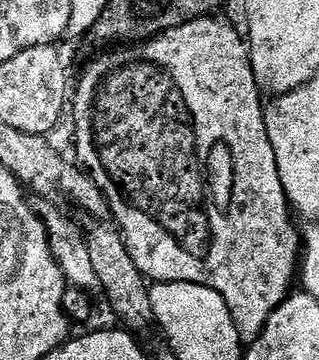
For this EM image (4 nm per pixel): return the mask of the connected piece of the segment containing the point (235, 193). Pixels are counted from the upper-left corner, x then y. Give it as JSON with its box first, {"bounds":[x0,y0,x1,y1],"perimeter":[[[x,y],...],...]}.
{"bounds":[70,16,302,344],"perimeter":[[[201,16],[195,18],[193,22],[182,24],[173,30],[167,30],[164,34],[158,34],[154,38],[141,41],[139,44],[132,44],[127,47],[128,55],[125,58],[116,58],[113,62],[103,62],[102,59],[96,58],[87,68],[84,75],[80,78],[80,83],[75,83],[74,93],[70,98],[70,118],[76,121],[76,158],[81,170],[92,179],[93,182],[102,183],[102,193],[106,199],[107,209],[110,211],[111,221],[118,227],[120,235],[124,237],[126,248],[130,252],[130,260],[134,260],[134,264],[138,264],[138,272],[142,272],[145,279],[151,280],[153,283],[158,282],[193,282],[194,284],[202,284],[206,288],[210,288],[214,292],[218,292],[218,296],[222,296],[222,300],[226,300],[226,308],[230,308],[230,316],[234,320],[234,328],[238,328],[238,336],[241,343],[247,344],[253,342],[259,336],[262,328],[266,324],[266,320],[272,313],[284,303],[284,299],[288,297],[293,289],[292,281],[295,283],[298,278],[298,263],[302,258],[302,238],[292,224],[293,213],[290,211],[290,205],[286,192],[283,190],[282,180],[279,179],[278,164],[275,162],[274,150],[271,148],[270,140],[267,139],[266,124],[264,123],[264,106],[260,97],[262,91],[256,85],[256,77],[252,71],[252,62],[248,58],[248,47],[245,39],[227,22],[224,18],[216,18],[220,16]]]}

